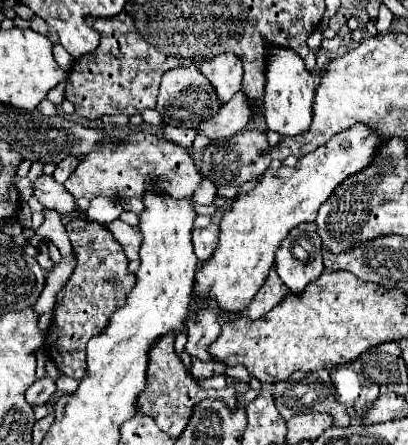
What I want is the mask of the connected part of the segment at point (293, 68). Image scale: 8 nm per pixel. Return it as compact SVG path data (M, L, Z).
M268 49L268 59L266 59L266 95L264 95L264 117L266 117L266 125L270 131L280 133L282 137L294 137L304 133L306 129L310 129L312 123L312 103L314 103L314 77L312 73L306 71L306 65L302 61L302 57L290 49Z

